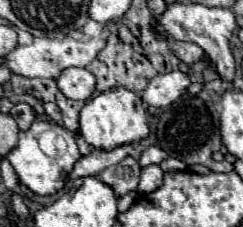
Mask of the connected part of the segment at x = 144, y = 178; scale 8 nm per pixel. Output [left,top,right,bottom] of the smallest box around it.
[138,165,162,195]

